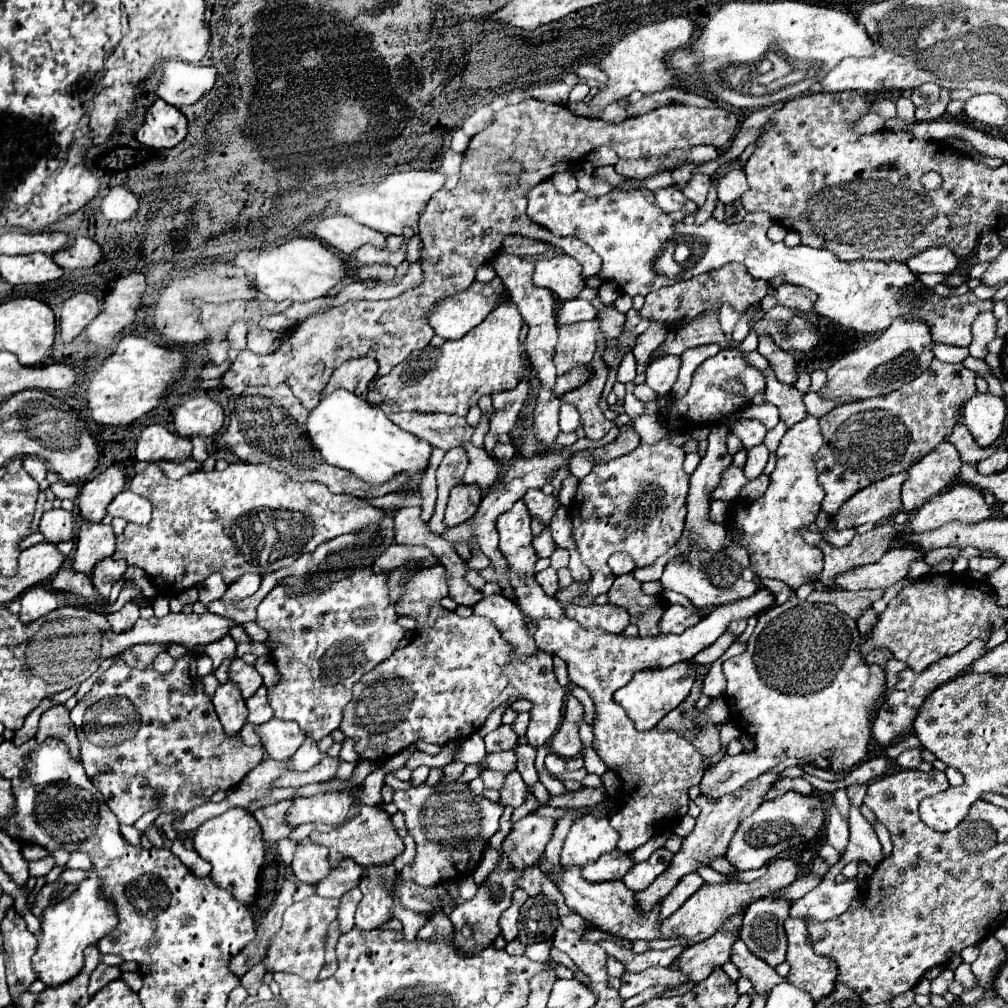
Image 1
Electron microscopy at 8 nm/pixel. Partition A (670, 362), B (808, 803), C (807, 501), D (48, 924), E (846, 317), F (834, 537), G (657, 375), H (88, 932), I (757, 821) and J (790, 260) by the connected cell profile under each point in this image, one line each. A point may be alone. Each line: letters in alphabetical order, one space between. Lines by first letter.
A G
B I
C
D H
E J
F

